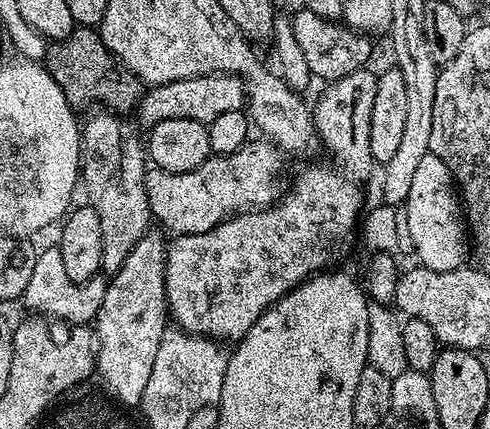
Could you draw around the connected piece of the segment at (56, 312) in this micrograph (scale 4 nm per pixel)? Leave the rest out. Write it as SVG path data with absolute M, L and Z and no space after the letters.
M58 246L42 249L37 263L33 265L33 274L29 277L29 286L25 286L21 304L32 308L32 313L43 318L54 318L65 324L90 325L101 310L101 302L105 302L105 290L108 281L102 275L90 276L85 282L77 282L69 278L65 271L65 261L61 259Z

